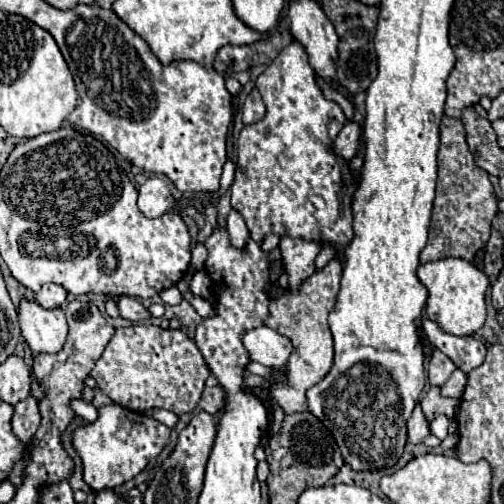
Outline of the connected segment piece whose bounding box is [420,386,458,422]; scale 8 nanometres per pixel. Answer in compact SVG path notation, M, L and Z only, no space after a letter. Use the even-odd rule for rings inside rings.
M432 386L428 390L428 394L420 400L420 408L422 408L422 412L424 412L428 422L432 422L438 414L446 414L446 416L454 418L456 416L456 404L458 404L458 400L440 396L440 388L438 386Z

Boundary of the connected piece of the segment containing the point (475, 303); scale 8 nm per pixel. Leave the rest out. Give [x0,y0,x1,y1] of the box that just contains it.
[418,258,488,336]

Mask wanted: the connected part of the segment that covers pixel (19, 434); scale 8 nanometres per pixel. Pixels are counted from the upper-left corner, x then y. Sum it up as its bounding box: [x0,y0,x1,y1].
[12,398,40,446]

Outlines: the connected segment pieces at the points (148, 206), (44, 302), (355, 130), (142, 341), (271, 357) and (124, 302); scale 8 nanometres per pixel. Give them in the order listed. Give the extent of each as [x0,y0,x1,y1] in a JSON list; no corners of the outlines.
[[138,176,174,218],[36,284,68,308],[334,122,362,160],[90,324,210,416],[242,326,292,368],[116,296,152,322]]

